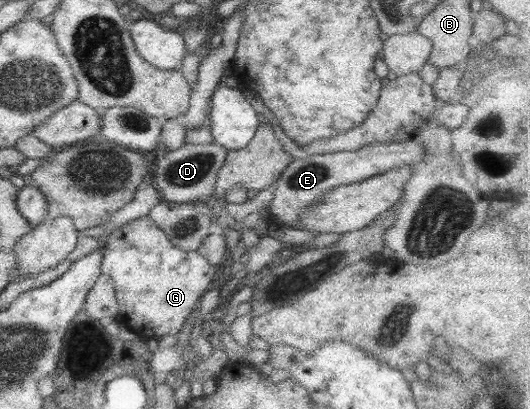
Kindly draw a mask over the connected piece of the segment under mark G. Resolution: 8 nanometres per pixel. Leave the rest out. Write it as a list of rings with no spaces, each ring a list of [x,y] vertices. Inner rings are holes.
[[[149,216],[123,224],[110,232],[105,242],[100,267],[115,283],[119,304],[115,318],[139,338],[177,335],[221,270],[209,264],[198,250],[184,252],[177,248]]]

